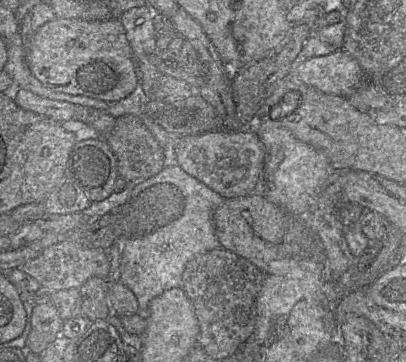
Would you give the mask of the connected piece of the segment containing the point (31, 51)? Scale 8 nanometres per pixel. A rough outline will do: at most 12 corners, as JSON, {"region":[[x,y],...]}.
{"region":[[56,17],[25,56],[43,85],[117,102],[138,82],[117,18]]}

